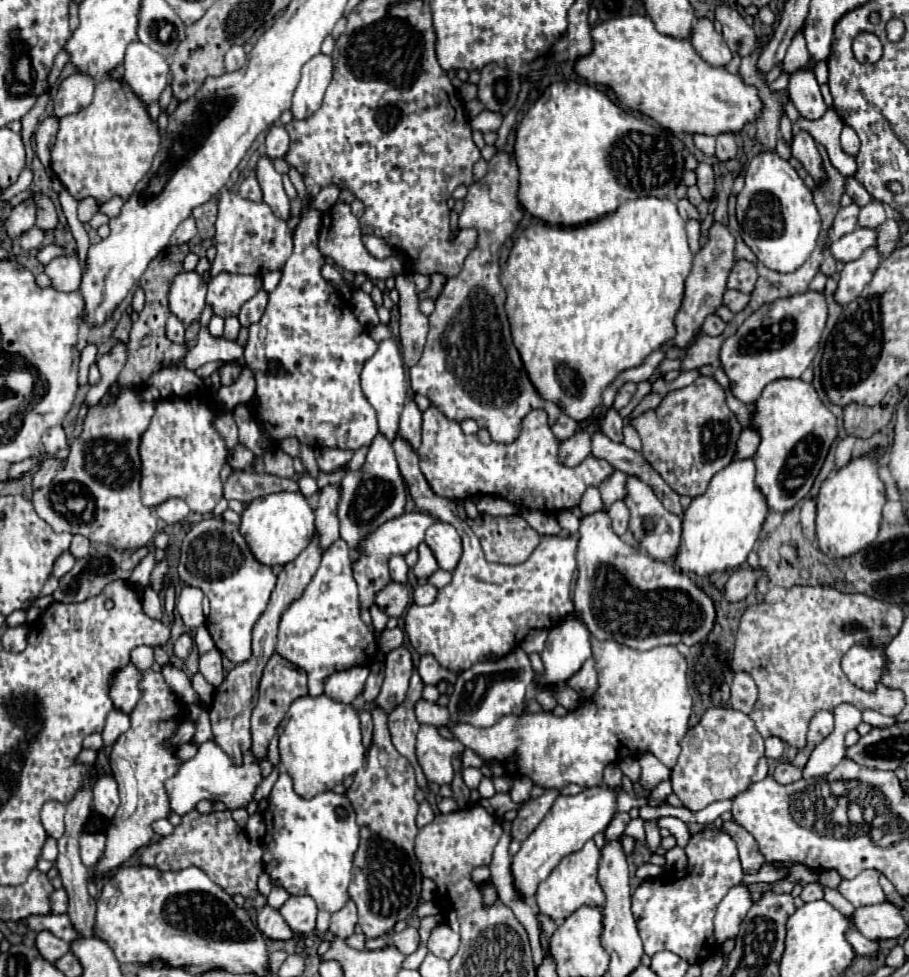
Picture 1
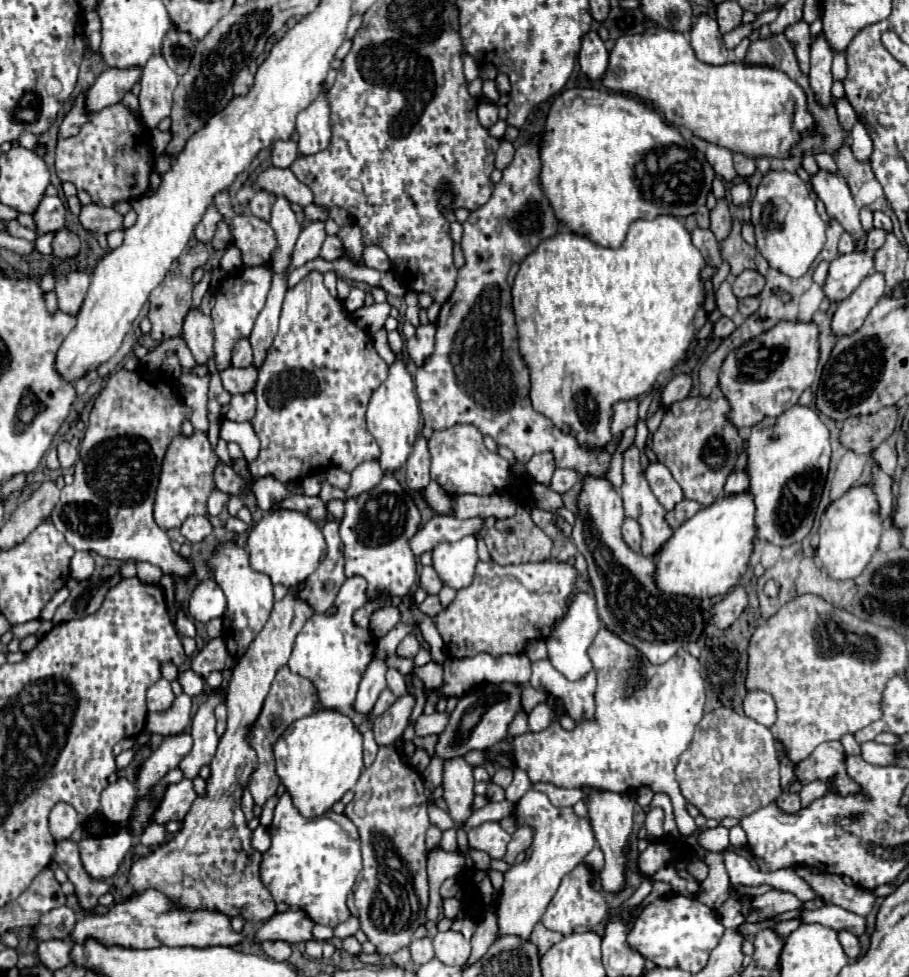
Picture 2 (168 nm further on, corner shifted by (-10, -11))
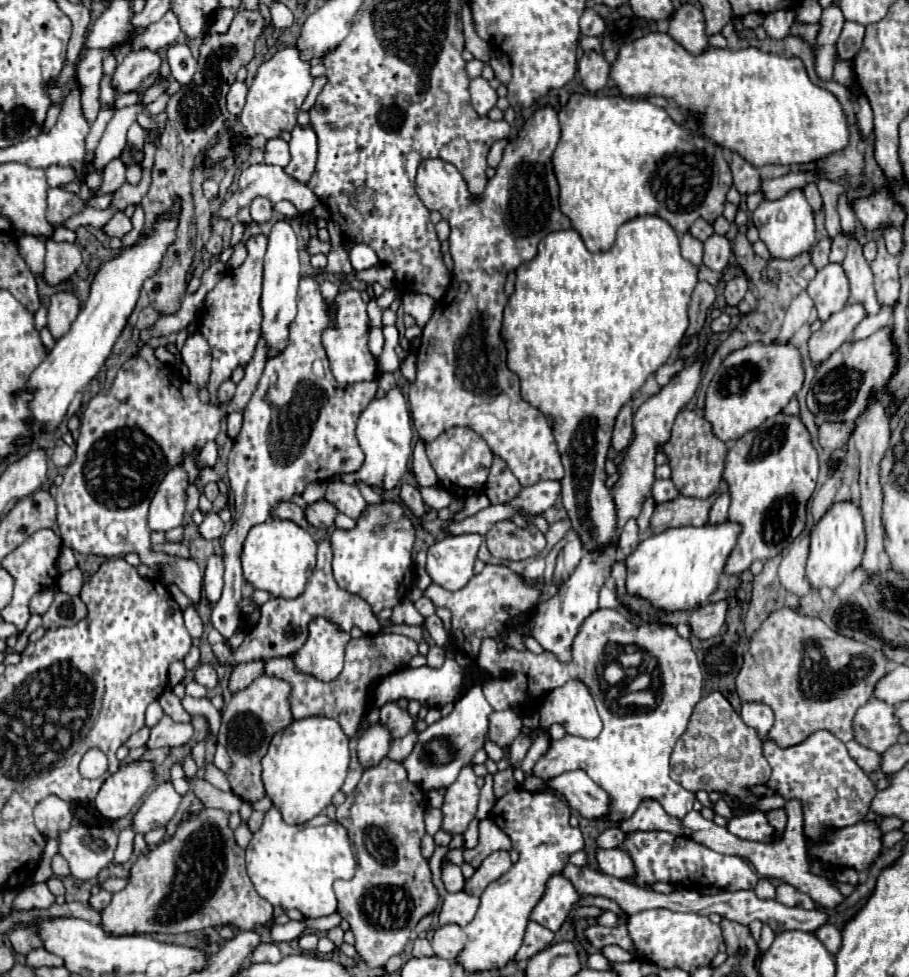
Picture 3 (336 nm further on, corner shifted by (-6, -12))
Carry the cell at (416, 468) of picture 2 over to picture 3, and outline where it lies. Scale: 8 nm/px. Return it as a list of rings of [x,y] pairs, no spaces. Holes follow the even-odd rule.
[[[404,482],[402,488],[400,488],[400,498],[404,500],[404,504],[410,508],[410,512],[414,516],[422,516],[424,514],[424,502],[422,502],[422,496],[420,496],[416,484]]]

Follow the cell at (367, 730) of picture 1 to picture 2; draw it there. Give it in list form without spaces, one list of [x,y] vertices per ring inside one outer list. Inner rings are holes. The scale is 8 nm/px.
[[[366,729],[366,731],[362,733],[362,737],[364,737],[364,767],[370,767],[370,765],[374,763],[374,759],[376,759],[378,745],[376,745],[374,735],[372,735],[370,729]]]

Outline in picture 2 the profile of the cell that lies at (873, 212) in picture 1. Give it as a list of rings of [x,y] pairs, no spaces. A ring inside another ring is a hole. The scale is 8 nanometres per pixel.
[[[872,229],[868,233],[868,241],[866,241],[866,251],[874,253],[878,251],[882,245],[884,245],[884,239],[886,239],[886,233],[882,229]]]

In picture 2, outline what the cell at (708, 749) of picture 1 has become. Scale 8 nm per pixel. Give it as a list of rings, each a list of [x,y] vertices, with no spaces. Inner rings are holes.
[[[718,707],[714,711],[704,713],[702,721],[696,727],[694,739],[690,741],[688,749],[680,755],[676,765],[676,779],[680,783],[682,795],[688,803],[696,805],[700,813],[708,819],[724,819],[724,817],[736,817],[744,819],[758,811],[760,807],[766,807],[768,803],[774,803],[782,789],[780,789],[780,763],[776,759],[774,749],[774,737],[768,727],[756,723],[754,719],[748,719],[746,715],[738,715],[730,707]]]

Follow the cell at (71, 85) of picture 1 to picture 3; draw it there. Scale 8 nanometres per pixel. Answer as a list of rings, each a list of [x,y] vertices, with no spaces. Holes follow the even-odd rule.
[[[150,50],[130,52],[112,74],[112,88],[116,92],[134,92],[144,78],[156,74],[162,58]]]

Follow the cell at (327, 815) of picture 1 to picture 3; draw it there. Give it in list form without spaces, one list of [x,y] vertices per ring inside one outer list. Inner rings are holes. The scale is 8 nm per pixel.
[[[272,806],[266,812],[262,828],[252,836],[252,842],[246,848],[246,868],[256,892],[270,904],[282,906],[284,910],[296,908],[302,912],[304,918],[322,918],[336,912],[336,896],[334,896],[332,884],[336,880],[350,880],[354,876],[356,858],[354,858],[346,828],[336,820],[326,820],[320,826],[312,826],[312,824],[290,826],[284,822],[280,810]]]

